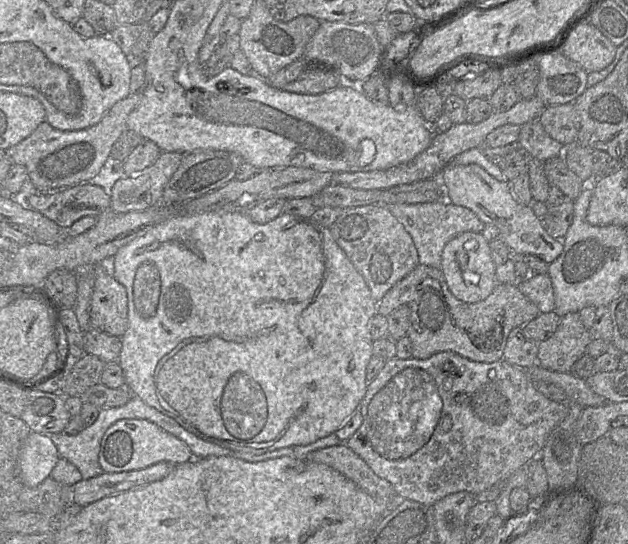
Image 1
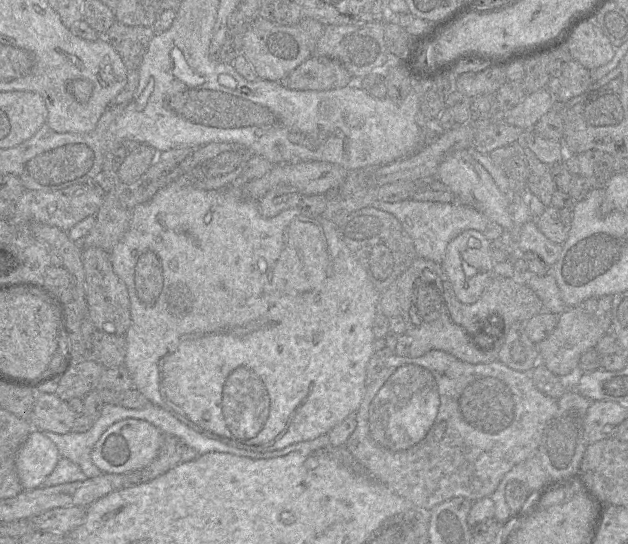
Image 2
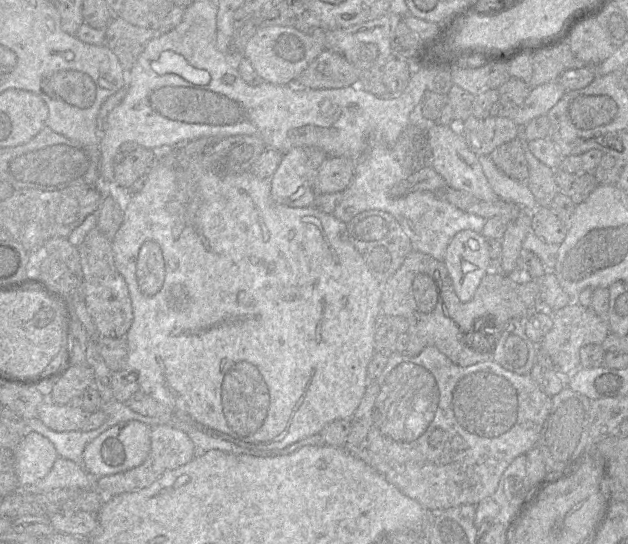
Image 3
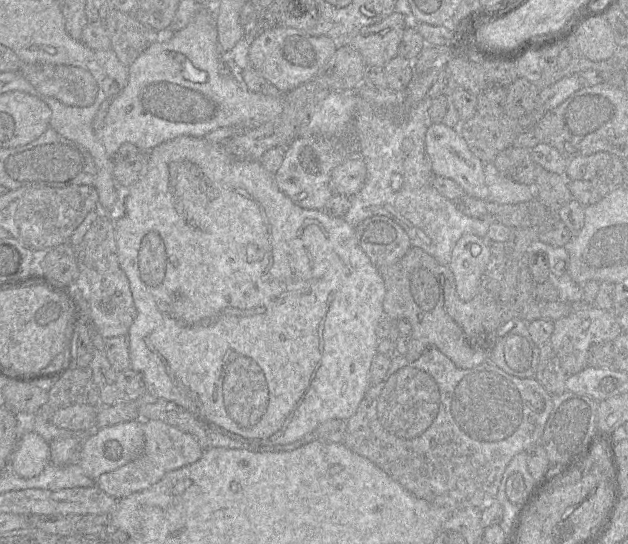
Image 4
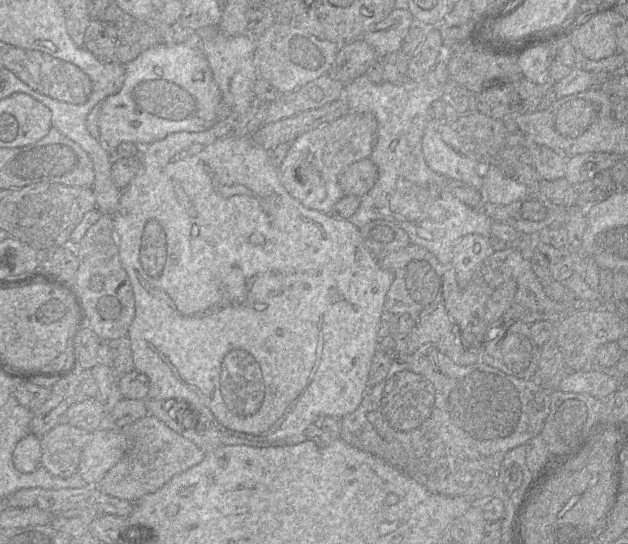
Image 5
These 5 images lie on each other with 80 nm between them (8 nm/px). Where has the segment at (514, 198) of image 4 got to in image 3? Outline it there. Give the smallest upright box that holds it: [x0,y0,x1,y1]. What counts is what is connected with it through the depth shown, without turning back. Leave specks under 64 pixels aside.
[478,156,539,212]

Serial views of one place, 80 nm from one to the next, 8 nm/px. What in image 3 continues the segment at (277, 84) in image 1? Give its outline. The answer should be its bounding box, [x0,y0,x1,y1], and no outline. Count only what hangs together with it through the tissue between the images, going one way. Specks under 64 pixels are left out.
[294,51,361,89]

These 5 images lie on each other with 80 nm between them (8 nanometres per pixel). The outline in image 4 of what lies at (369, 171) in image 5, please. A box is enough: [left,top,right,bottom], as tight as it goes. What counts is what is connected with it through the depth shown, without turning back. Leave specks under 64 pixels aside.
[330,156,366,197]

